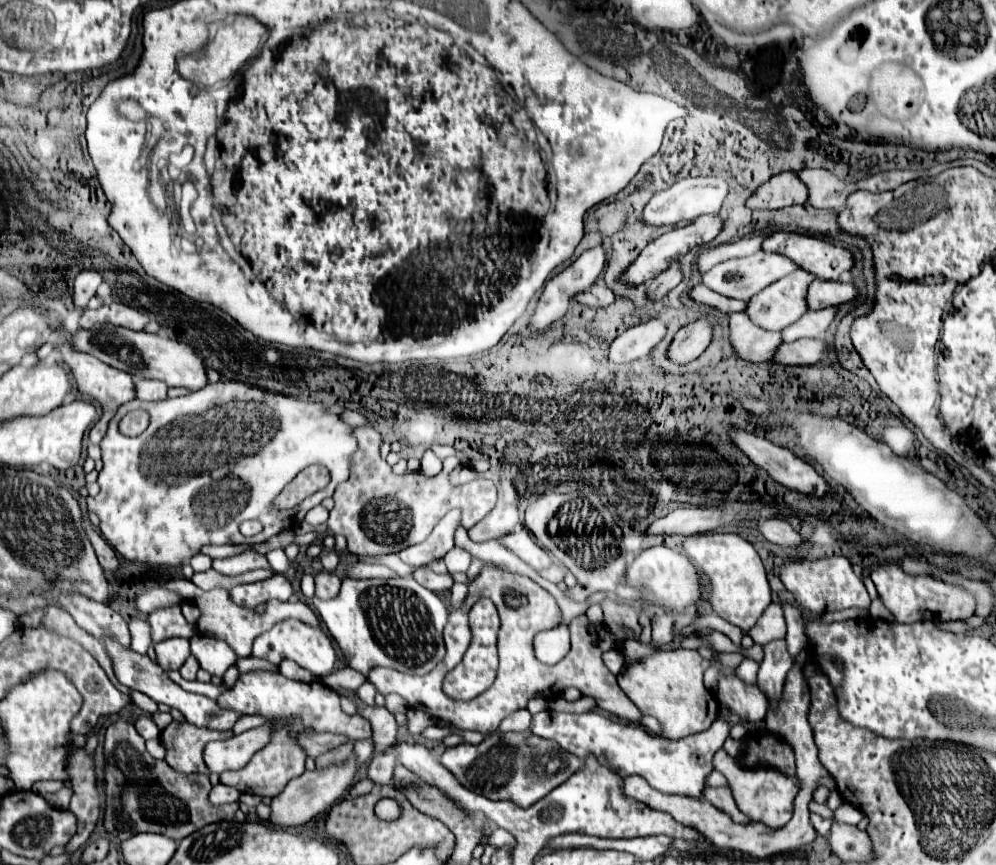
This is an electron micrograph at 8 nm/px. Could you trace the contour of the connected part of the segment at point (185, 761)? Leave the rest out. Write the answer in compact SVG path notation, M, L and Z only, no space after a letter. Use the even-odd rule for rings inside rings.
M171 721L171 725L161 731L167 749L165 761L181 773L209 773L203 761L205 745L215 739L229 739L231 735L231 731L209 731L205 727L193 727L187 721Z

